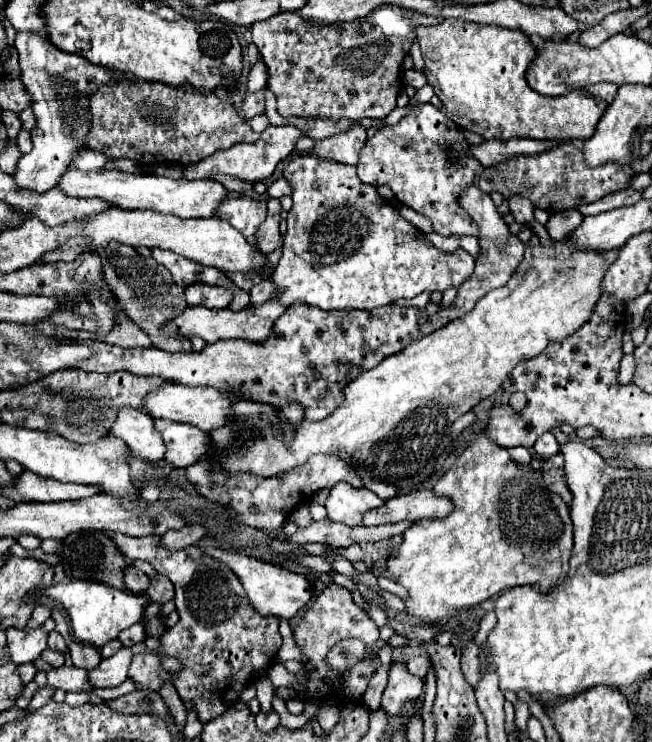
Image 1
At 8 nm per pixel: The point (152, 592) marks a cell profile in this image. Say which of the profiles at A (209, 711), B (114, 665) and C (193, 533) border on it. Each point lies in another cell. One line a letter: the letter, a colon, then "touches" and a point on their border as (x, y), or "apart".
A: touches (169, 581)
B: apart
C: apart

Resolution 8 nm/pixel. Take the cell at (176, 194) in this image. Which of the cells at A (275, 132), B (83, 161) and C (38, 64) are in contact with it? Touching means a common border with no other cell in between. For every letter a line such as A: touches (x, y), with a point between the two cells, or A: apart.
A: touches (197, 178)
B: touches (84, 171)
C: touches (61, 176)

